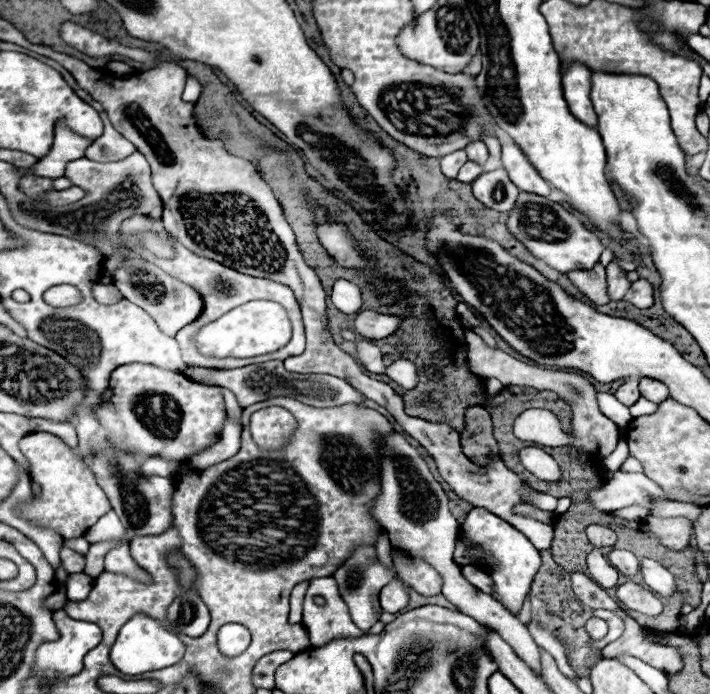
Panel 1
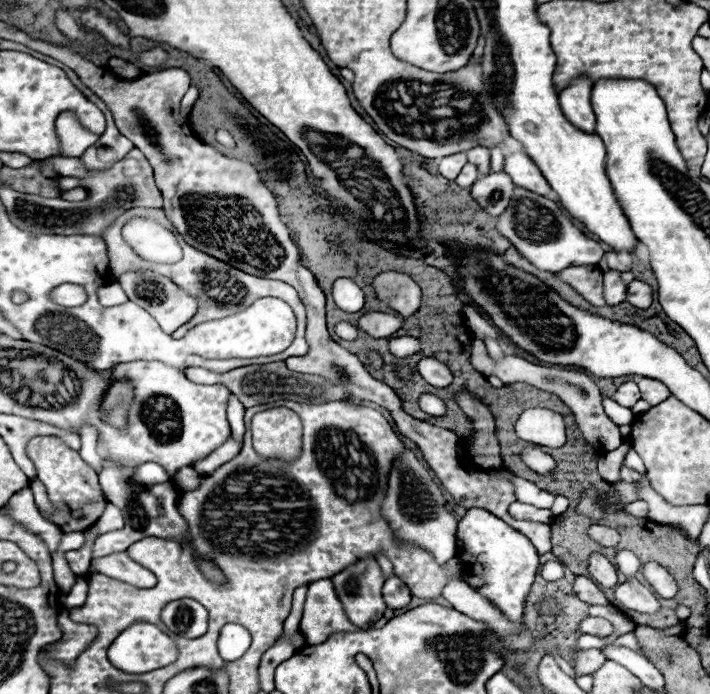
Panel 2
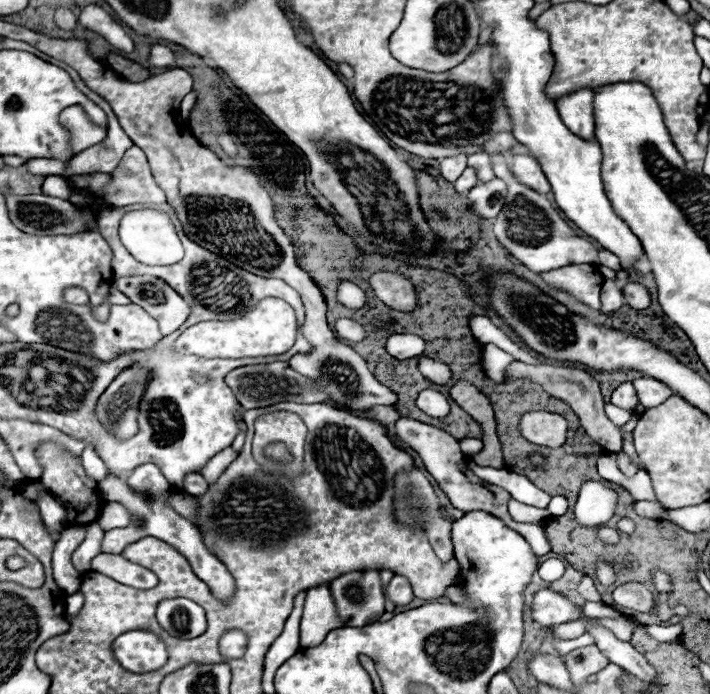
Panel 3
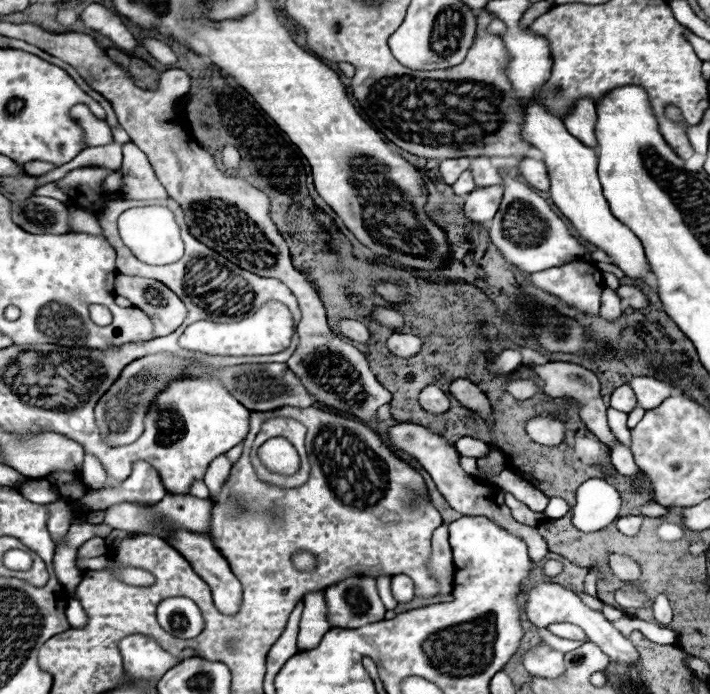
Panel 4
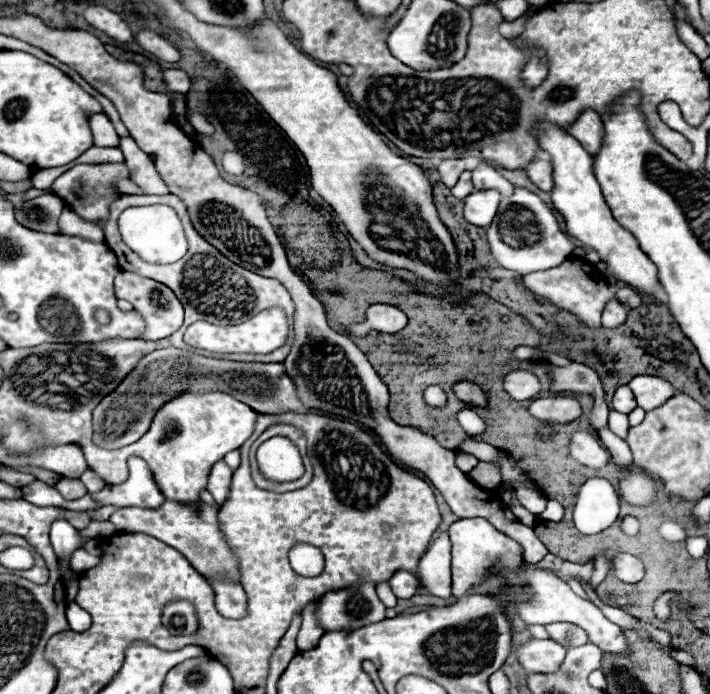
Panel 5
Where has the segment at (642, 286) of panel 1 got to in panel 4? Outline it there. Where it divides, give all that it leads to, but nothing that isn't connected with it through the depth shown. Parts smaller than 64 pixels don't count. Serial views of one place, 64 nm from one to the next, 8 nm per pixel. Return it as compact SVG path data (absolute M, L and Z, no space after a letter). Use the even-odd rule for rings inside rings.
M620 286L618 296L624 300L624 304L632 306L632 308L646 308L648 306L648 298L642 294L642 290L638 286Z

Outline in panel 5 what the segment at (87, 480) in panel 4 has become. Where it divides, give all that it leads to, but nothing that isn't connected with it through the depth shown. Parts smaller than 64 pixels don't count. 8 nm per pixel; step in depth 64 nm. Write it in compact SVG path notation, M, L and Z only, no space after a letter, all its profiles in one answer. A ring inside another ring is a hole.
M88 466L86 472L80 476L80 480L82 480L84 486L86 486L88 490L92 490L92 492L100 492L100 490L106 486L106 482L100 478L100 474L94 472L90 466Z

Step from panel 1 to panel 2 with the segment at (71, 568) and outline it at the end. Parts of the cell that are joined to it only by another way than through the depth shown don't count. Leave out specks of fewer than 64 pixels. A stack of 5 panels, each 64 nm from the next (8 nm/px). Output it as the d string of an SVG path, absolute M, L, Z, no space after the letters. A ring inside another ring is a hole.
M84 546L80 550L70 550L64 554L68 566L72 568L74 574L86 574L88 566L90 566L90 554L92 554L92 546Z

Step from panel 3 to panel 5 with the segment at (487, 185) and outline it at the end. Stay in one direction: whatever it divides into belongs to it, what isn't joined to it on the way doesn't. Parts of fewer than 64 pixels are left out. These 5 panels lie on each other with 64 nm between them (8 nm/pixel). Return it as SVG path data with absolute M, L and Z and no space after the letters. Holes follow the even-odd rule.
M476 190L464 200L464 218L474 226L488 228L490 220L496 216L500 200L502 196L498 190Z

